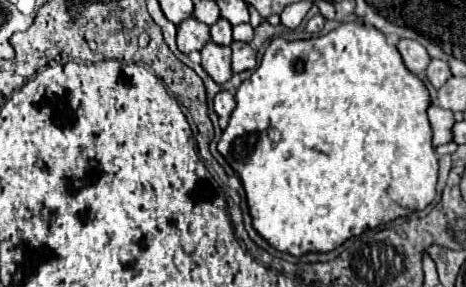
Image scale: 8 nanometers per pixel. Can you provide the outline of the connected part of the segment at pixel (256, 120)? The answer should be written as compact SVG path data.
M344 22L328 34L308 40L290 42L284 38L274 38L266 48L260 66L236 90L236 104L238 106L230 116L230 124L218 142L218 152L226 158L226 162L236 170L242 180L254 228L270 246L280 252L288 252L292 256L302 256L306 252L330 252L344 244L348 238L360 236L364 230L392 222L400 216L410 216L416 210L424 210L436 196L438 158L432 146L432 128L428 122L428 108L432 104L428 88L416 74L412 74L404 66L398 48L388 44L384 34L374 26Z

